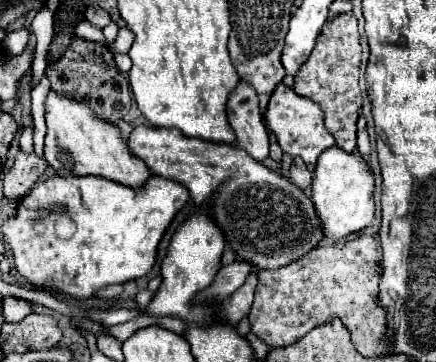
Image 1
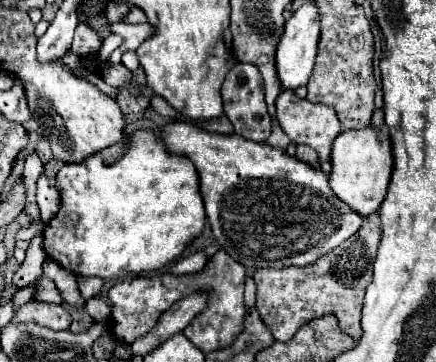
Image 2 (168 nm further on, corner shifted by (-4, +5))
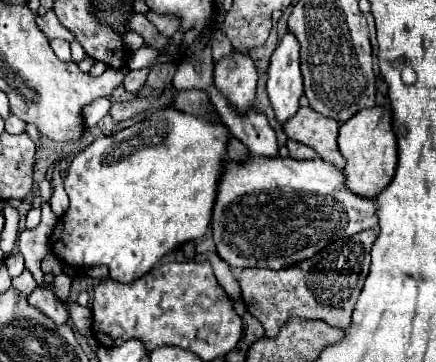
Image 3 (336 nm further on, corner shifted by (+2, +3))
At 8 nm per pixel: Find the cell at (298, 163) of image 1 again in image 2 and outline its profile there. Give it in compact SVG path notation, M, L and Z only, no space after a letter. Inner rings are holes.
M298 145L298 151L296 151L296 159L302 159L302 161L304 161L306 165L310 165L310 167L320 167L316 151L314 151L312 147L308 147L308 145Z

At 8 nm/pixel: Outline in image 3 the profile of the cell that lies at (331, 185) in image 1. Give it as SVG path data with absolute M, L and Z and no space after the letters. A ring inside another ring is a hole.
M374 105L372 109L362 109L346 123L340 125L338 137L340 151L346 159L346 187L356 195L374 199L394 177L394 169L398 163L398 143L392 131L392 111L390 107Z

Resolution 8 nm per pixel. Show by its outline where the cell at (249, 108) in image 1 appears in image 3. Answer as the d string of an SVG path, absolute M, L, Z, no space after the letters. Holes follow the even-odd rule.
M232 51L222 57L214 69L216 87L240 113L246 113L256 101L256 79L256 67L248 53Z

